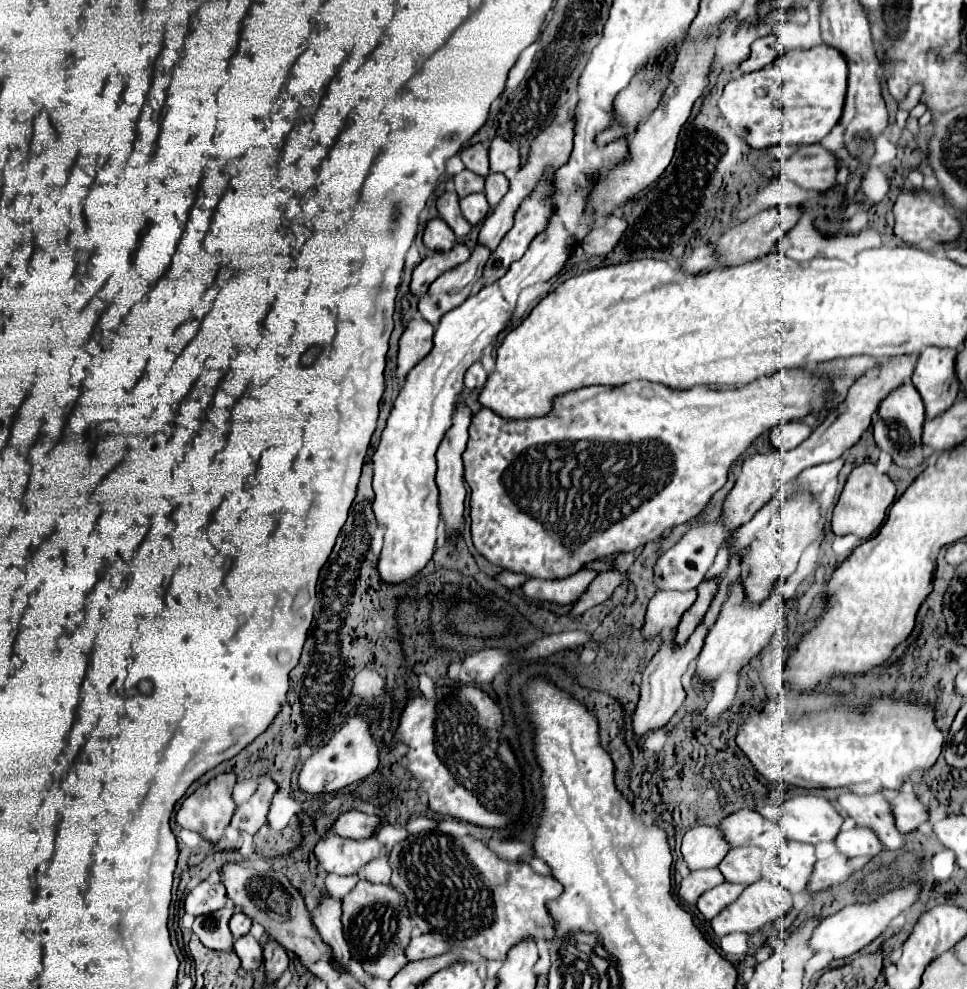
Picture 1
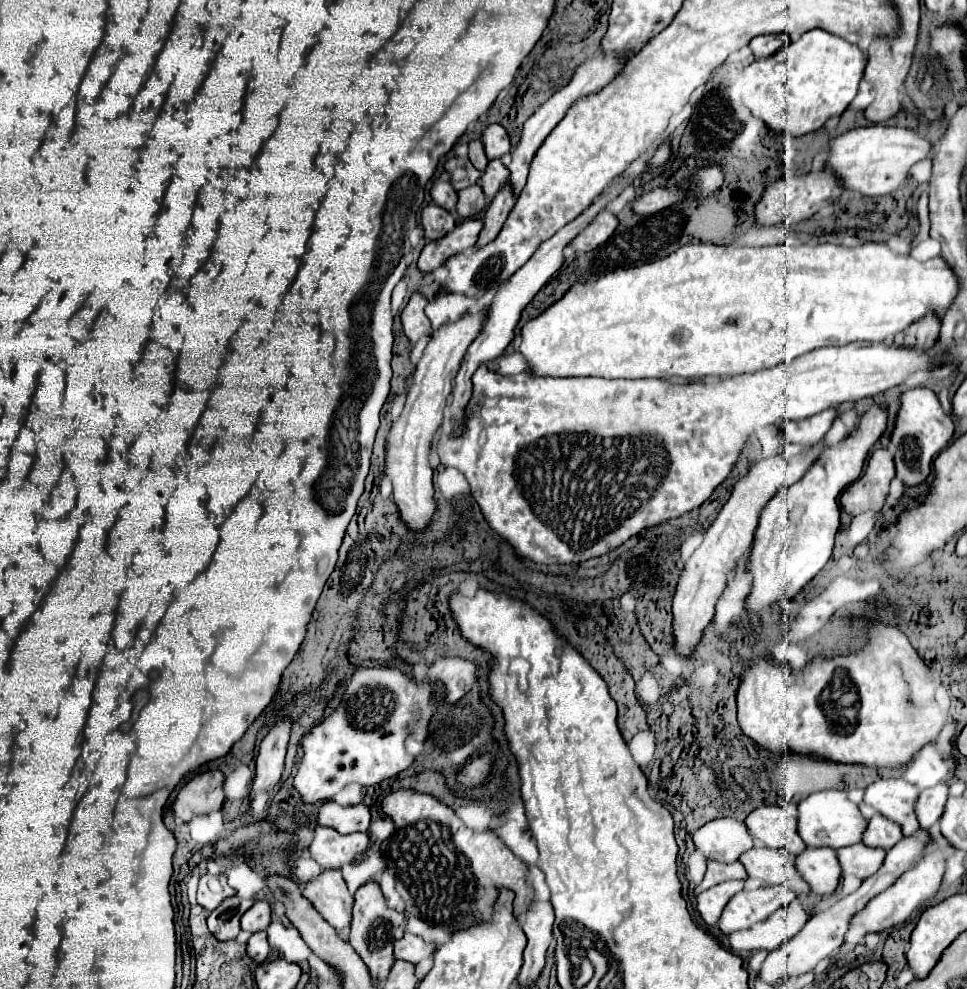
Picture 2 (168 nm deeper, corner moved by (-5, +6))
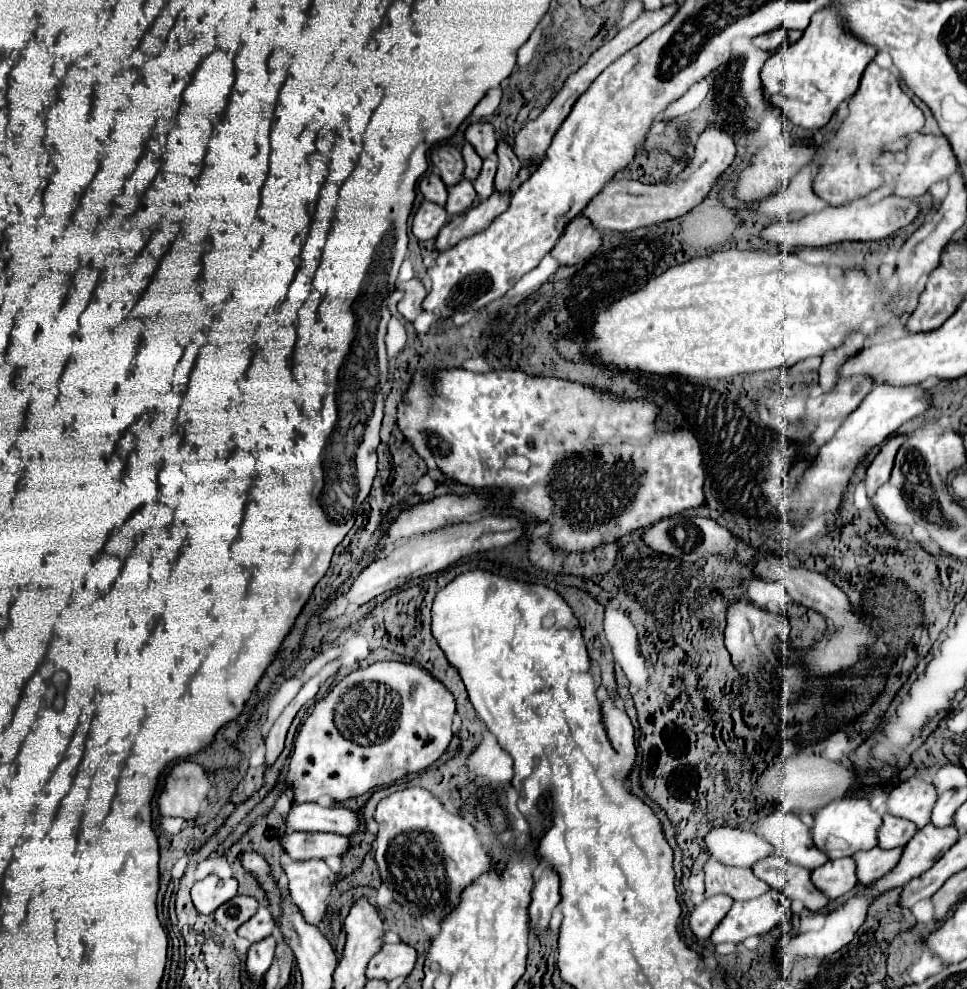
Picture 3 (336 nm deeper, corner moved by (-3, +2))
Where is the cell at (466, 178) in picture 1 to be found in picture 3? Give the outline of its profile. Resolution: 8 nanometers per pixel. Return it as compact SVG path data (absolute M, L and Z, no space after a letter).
M441 144L435 146L431 150L431 162L433 166L437 166L441 180L445 182L445 186L455 186L459 184L459 180L463 180L463 158L461 158L461 150L449 144Z

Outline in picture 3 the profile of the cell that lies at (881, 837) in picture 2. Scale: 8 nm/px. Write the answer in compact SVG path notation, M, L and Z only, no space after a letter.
M891 814L883 816L883 824L879 828L879 846L881 848L899 848L905 846L913 836L915 836L917 828L913 822L903 820L903 818L895 818Z

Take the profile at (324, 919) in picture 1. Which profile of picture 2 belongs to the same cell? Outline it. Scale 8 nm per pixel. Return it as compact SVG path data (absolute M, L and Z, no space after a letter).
M323 870L317 878L309 880L301 894L315 906L315 910L335 928L341 930L351 922L353 896L341 876L341 870Z

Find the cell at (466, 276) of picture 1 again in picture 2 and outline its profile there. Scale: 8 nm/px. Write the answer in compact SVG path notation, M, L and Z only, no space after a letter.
M507 180L505 186L497 192L497 196L491 200L491 204L485 210L485 228L483 228L483 232L477 240L477 246L485 246L487 242L495 240L495 236L503 228L503 224L505 224L511 208L515 206L515 202L517 202L517 198L513 194L511 182Z

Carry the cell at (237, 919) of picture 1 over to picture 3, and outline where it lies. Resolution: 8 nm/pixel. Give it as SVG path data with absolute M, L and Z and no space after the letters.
M259 906L259 912L255 912L255 916L237 930L237 936L247 938L249 942L259 942L259 940L271 936L273 930L275 930L273 914L269 912L269 908Z

